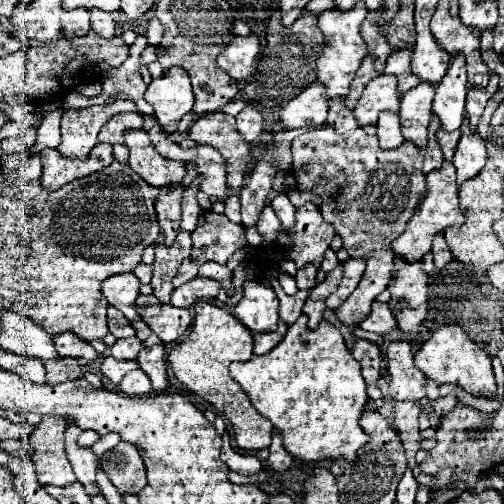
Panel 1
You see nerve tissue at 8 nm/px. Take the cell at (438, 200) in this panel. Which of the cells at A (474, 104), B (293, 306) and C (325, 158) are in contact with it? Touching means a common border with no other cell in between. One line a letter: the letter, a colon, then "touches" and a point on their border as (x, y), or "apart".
A: apart
B: apart
C: touches (410, 216)

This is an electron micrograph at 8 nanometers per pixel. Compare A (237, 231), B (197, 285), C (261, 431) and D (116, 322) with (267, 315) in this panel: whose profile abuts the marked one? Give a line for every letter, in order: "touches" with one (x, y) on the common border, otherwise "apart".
A: apart
B: apart
C: touches (241, 321)
D: apart

